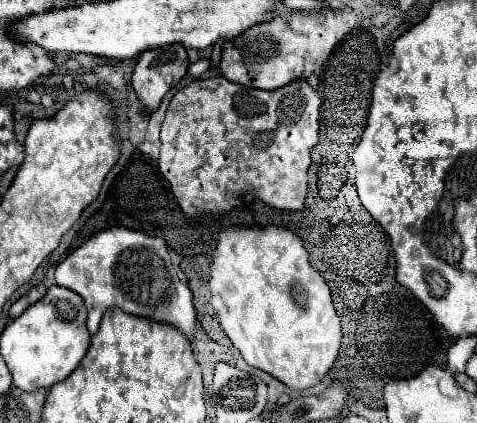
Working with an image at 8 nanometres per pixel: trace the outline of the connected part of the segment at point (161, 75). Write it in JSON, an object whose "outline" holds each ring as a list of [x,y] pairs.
{"outline":[[[182,44],[152,48],[152,52],[144,52],[144,56],[140,56],[132,74],[132,88],[146,110],[154,112],[162,96],[182,80],[186,70],[188,54]]]}

